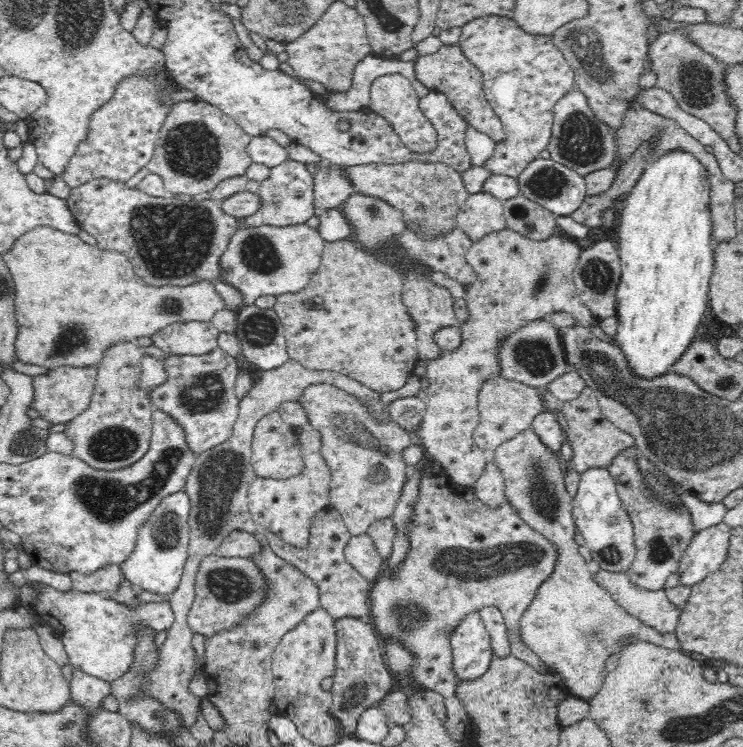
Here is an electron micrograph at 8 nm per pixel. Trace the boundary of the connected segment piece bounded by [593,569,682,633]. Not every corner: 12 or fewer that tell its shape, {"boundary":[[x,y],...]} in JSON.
{"boundary":[[598,570],[600,587],[658,633],[674,633],[680,607],[665,589],[646,590],[628,574]]}

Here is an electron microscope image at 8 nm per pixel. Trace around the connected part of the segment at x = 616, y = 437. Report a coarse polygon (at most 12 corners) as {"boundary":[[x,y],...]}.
{"boundary":[[563,412],[572,456],[580,475],[608,467],[635,446],[602,412]]}

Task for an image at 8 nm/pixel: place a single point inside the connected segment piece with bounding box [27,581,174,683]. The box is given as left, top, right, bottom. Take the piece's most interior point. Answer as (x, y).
(99, 635)

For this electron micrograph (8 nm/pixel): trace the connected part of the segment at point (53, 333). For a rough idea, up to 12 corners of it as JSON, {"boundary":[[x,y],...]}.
{"boundary":[[48,225],[3,259],[16,357],[98,366],[110,344],[227,308],[212,281],[151,286]]}

